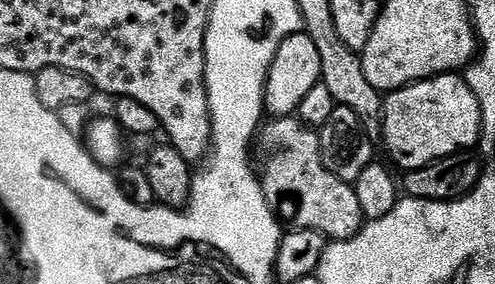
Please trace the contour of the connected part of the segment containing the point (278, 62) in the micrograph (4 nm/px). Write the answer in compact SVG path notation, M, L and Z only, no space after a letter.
M306 33L292 34L278 48L274 60L270 64L270 72L264 89L264 109L272 118L286 118L297 113L301 122L318 128L330 120L330 112L334 105L329 98L327 90L317 88L311 92L320 82L320 61L318 60L318 48L314 48L314 40Z

